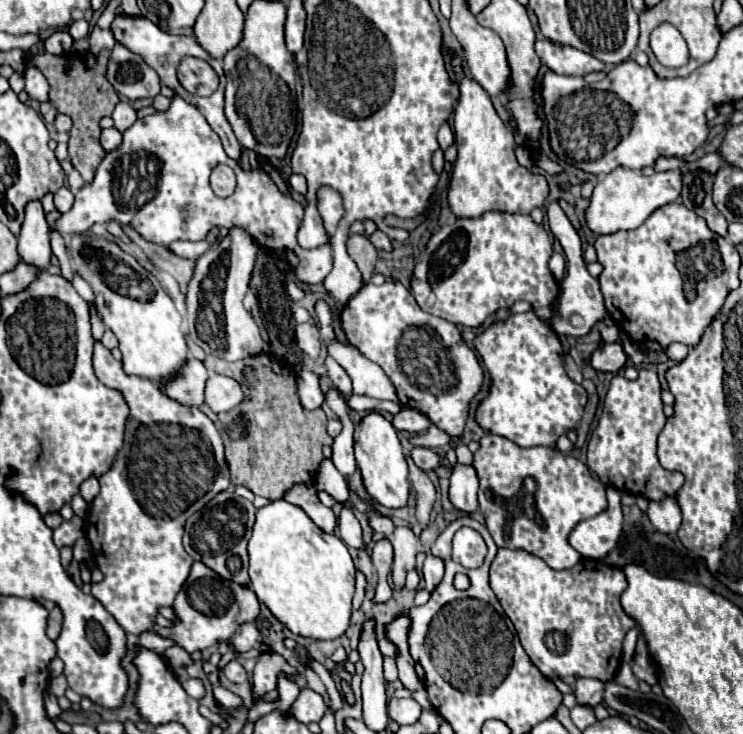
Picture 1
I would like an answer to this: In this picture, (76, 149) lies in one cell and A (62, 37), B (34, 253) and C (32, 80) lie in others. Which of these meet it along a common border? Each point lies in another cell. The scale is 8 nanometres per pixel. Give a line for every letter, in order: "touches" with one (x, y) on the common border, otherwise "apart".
A: touches (57, 54)
B: apart
C: touches (45, 79)

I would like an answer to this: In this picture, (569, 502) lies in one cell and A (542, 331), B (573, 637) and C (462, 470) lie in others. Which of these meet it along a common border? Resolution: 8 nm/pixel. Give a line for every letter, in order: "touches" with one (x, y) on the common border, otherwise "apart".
A: touches (518, 444)
B: touches (539, 558)
C: touches (478, 482)

